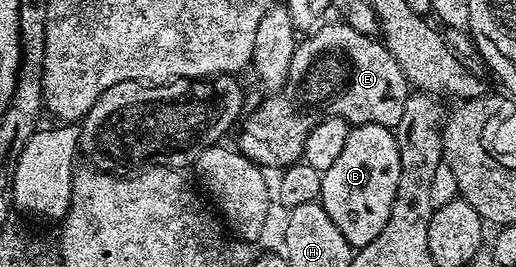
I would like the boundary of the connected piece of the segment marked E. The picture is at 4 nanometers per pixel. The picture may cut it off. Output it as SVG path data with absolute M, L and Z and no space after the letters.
M323 23L296 44L286 83L276 97L266 96L252 113L250 110L242 122L243 130L242 125L238 130L238 151L264 170L279 171L300 160L309 131L325 119L340 117L352 127L393 127L405 111L409 86L382 40L353 31L348 25L334 24Z

